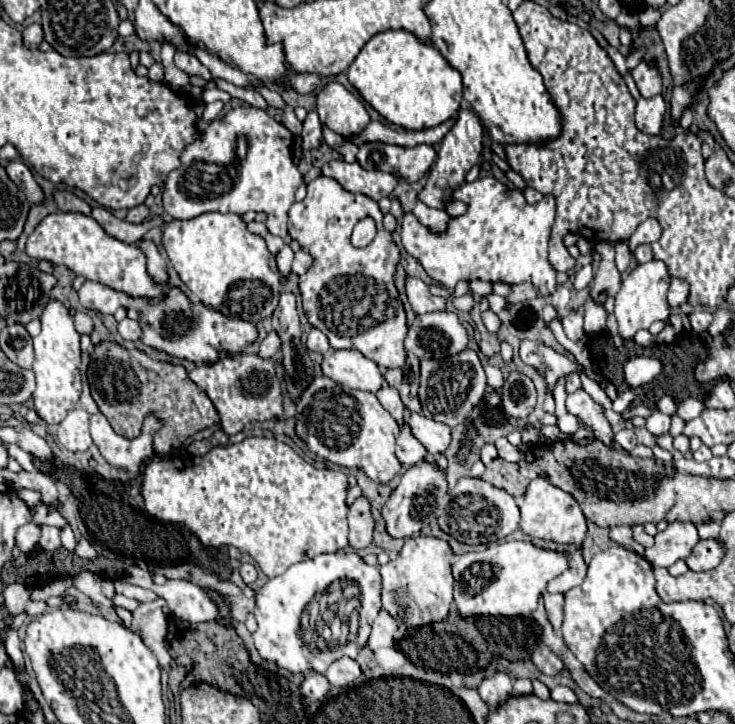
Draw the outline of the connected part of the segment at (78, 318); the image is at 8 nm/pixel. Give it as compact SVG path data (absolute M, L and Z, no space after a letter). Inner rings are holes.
M84 312L74 314L74 324L76 324L76 330L78 330L80 334L92 334L92 330L94 330L92 318L90 318L88 314L84 314Z

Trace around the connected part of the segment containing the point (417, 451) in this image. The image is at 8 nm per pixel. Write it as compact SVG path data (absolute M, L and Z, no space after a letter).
M405 408L404 426L400 428L400 436L396 440L396 458L400 460L400 464L406 464L406 466L414 466L426 458L426 448L414 438L414 434L408 426L410 416L411 412Z

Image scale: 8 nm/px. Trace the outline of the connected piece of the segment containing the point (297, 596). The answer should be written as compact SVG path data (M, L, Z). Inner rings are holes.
M334 552L318 554L310 560L290 566L282 576L270 578L270 618L268 598L260 590L258 608L254 612L258 630L254 642L258 652L290 672L326 672L326 668L340 656L356 658L366 644L370 624L382 608L382 576L376 566L362 560L358 552ZM334 608L346 608L346 612L358 612L358 636L338 644L334 648Z

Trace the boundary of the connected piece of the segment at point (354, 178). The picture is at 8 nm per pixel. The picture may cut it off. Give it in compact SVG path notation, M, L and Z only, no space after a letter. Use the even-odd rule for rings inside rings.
M330 160L322 168L322 174L338 180L346 190L360 192L360 194L364 194L376 202L380 198L388 196L398 184L398 176L394 176L390 172L364 170L358 162L348 164L344 160Z

